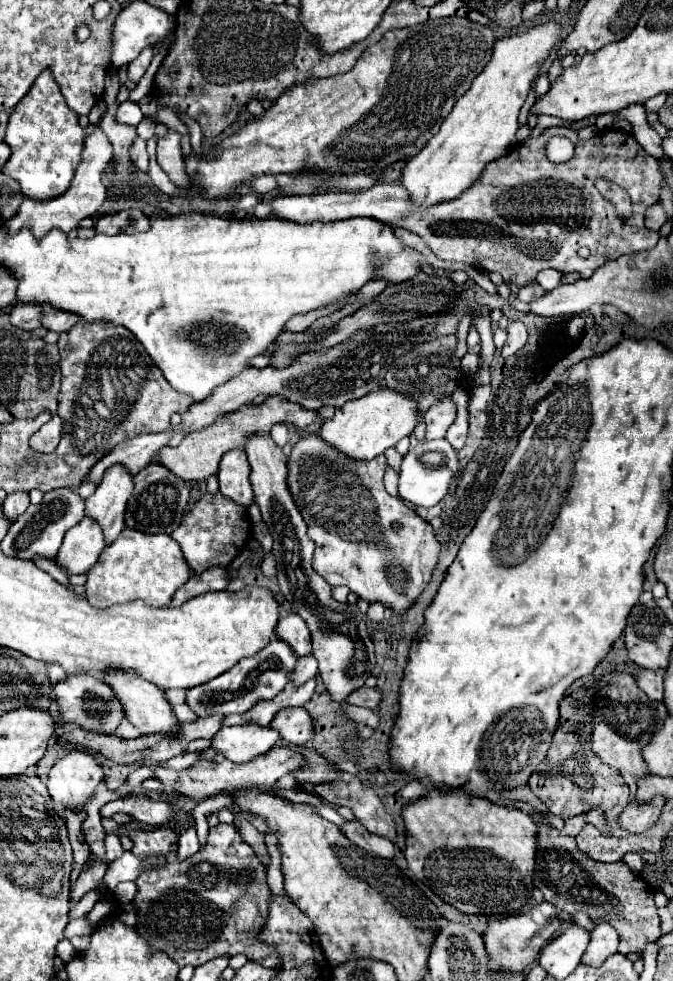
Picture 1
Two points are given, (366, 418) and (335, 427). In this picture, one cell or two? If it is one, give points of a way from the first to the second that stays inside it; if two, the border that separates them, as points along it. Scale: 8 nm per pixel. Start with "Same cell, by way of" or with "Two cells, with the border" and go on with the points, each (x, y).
Same cell, by way of (350, 427)

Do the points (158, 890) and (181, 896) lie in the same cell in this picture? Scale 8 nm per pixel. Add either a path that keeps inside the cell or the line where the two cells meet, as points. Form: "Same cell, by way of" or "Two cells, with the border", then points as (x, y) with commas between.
Same cell, by way of (169, 898)

